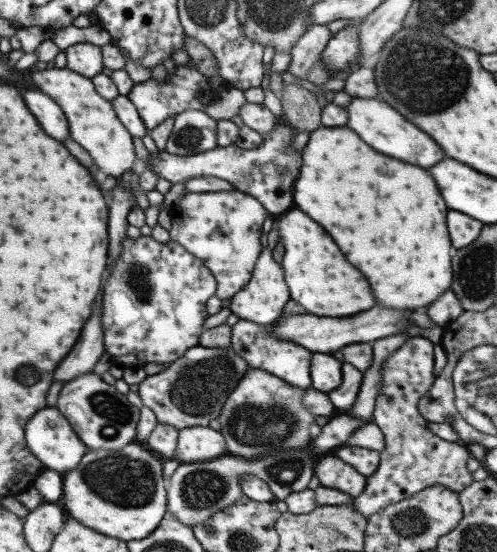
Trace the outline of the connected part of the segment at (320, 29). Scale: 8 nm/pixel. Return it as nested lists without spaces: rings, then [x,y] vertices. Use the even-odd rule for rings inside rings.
[[[312,24],[291,49],[292,62],[288,71],[295,78],[305,80],[309,68],[321,60],[321,53],[325,51],[332,36],[327,24]]]

